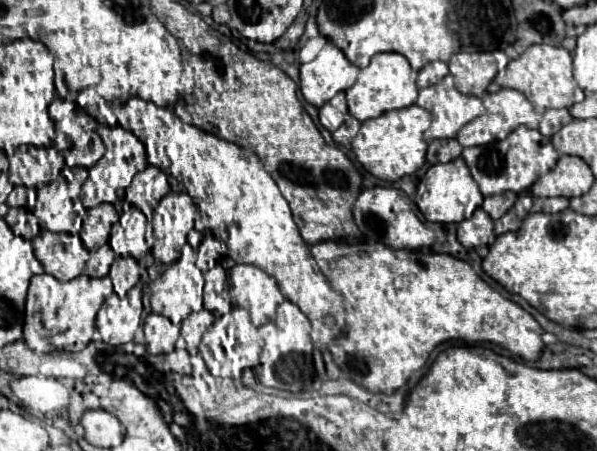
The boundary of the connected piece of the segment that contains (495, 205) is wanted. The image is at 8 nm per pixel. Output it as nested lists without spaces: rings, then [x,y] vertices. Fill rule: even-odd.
[[[502,193],[502,195],[492,195],[486,197],[482,203],[482,209],[492,217],[492,219],[500,219],[512,205],[514,205],[516,195],[514,193]]]

